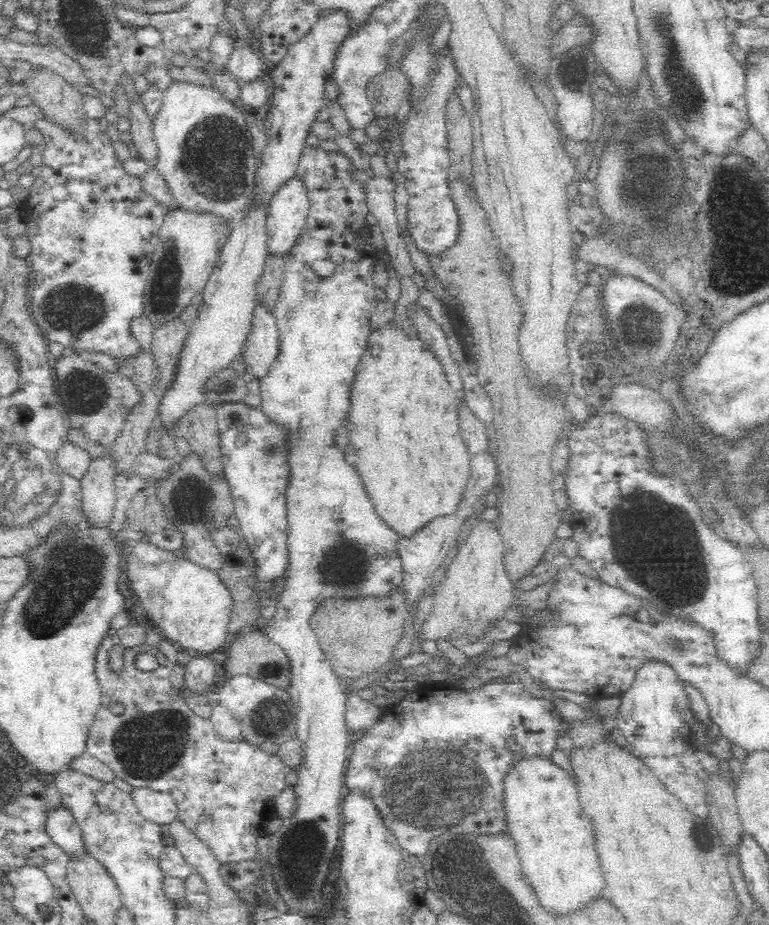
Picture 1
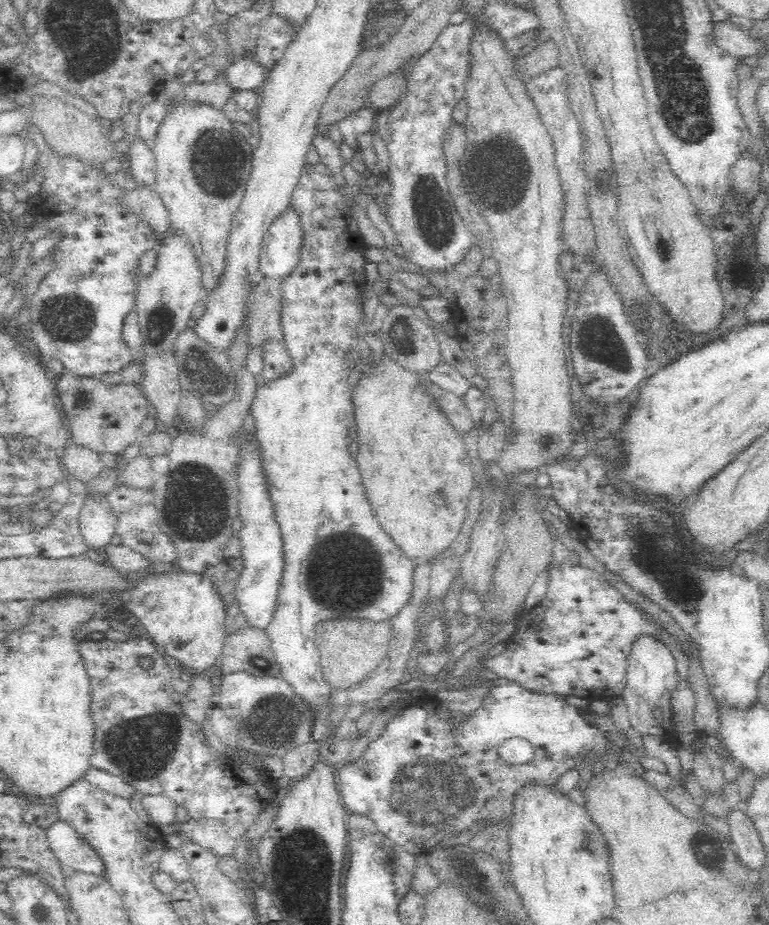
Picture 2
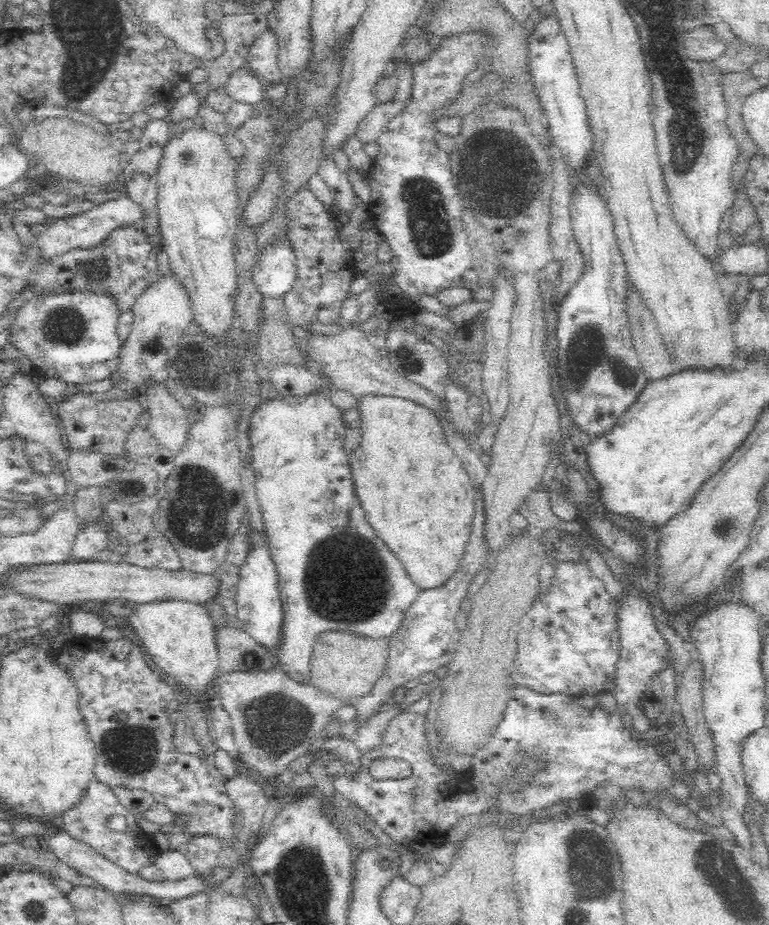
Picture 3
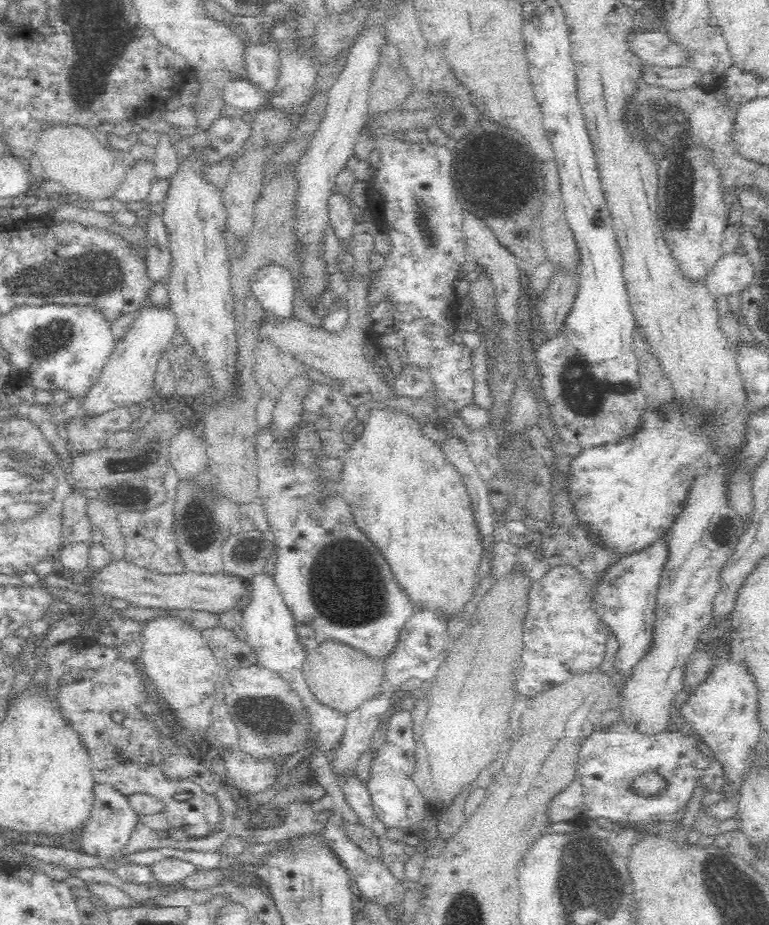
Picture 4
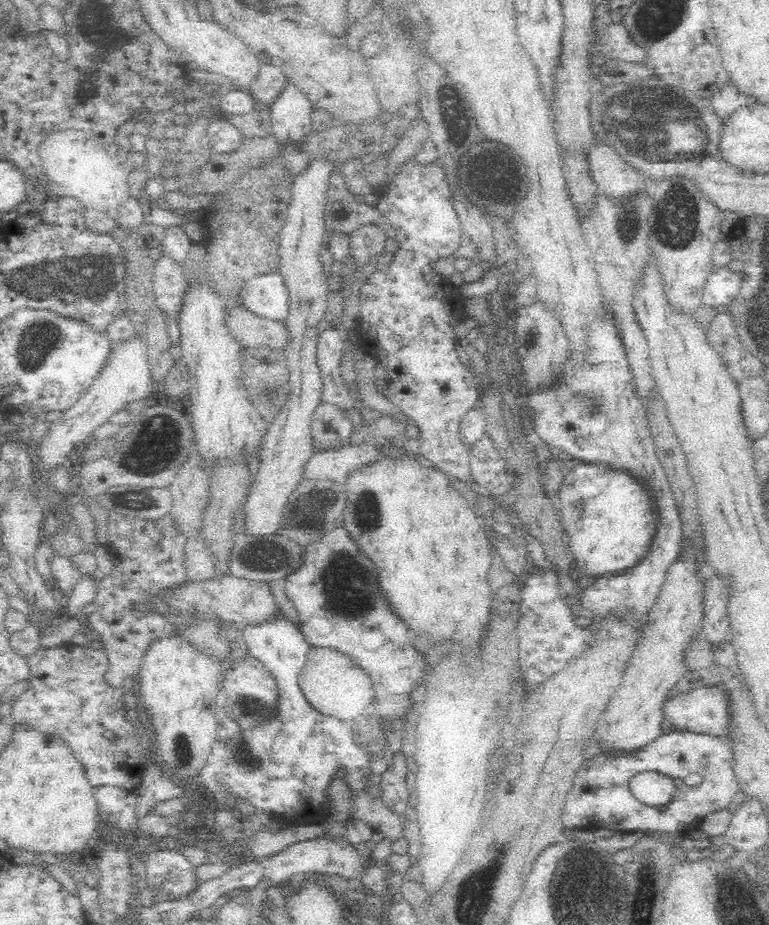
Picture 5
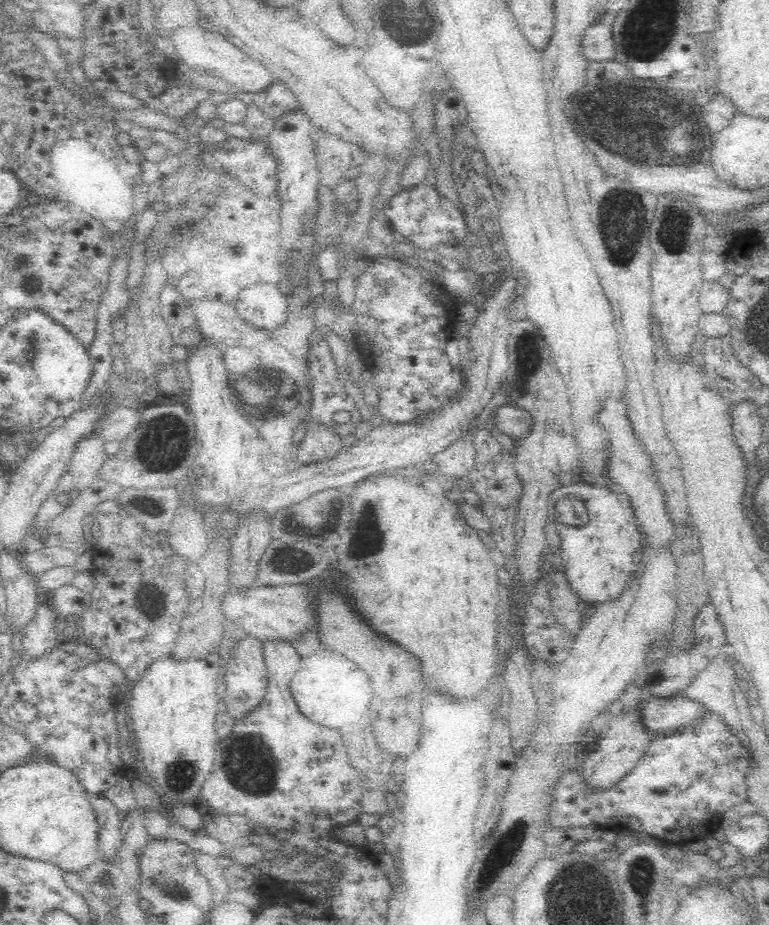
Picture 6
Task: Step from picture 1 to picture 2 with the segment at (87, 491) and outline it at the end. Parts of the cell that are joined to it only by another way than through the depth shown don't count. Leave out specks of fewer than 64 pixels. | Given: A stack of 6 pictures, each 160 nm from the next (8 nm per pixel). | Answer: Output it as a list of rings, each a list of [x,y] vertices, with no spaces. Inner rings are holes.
[[[87,499],[79,520],[79,530],[89,554],[96,548],[111,545],[112,537],[116,535],[116,518],[106,499]]]

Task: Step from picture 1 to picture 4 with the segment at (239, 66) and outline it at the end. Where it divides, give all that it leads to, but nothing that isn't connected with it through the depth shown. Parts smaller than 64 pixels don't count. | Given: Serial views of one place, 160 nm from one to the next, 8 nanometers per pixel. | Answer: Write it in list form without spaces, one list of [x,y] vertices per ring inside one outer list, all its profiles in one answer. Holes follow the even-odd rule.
[[[227,80],[223,98],[225,105],[242,111],[259,111],[265,106],[265,97],[248,80]]]

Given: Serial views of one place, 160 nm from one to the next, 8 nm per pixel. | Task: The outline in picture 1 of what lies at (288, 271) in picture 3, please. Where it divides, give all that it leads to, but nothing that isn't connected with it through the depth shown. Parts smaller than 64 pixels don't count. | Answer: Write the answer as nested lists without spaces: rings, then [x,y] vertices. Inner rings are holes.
[[[297,178],[283,186],[283,189],[276,193],[269,208],[269,215],[266,225],[266,250],[268,256],[274,258],[289,258],[289,252],[296,246],[300,233],[304,230],[305,220],[308,214],[308,197]]]

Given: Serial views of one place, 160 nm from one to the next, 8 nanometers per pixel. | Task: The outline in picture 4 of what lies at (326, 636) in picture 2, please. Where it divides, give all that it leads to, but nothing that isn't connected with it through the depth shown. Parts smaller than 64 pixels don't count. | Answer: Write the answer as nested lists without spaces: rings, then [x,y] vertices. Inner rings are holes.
[[[326,642],[307,649],[303,662],[303,675],[308,688],[314,692],[316,700],[324,706],[348,714],[381,693],[382,676],[385,667],[382,663],[366,659],[366,655],[344,644]]]

